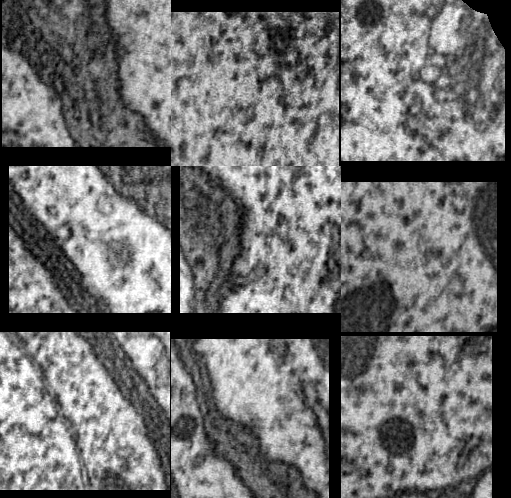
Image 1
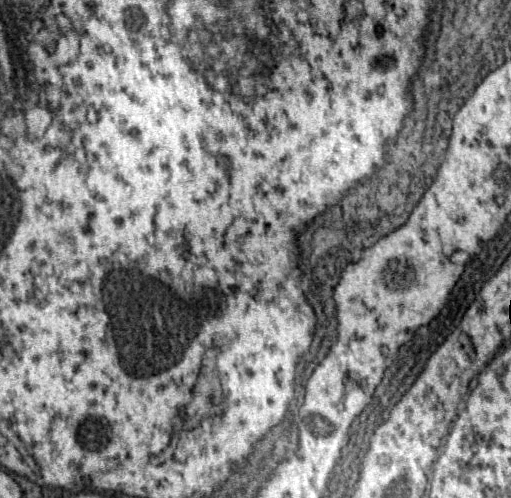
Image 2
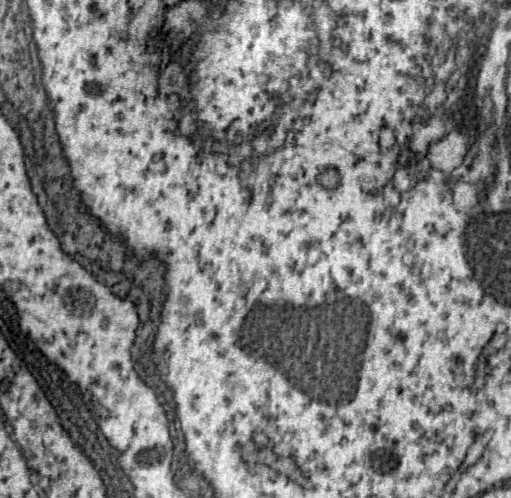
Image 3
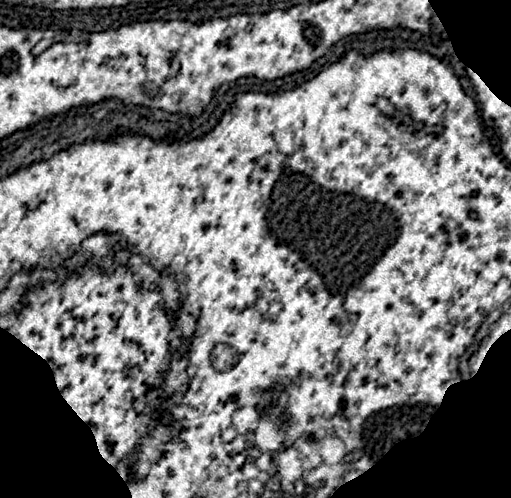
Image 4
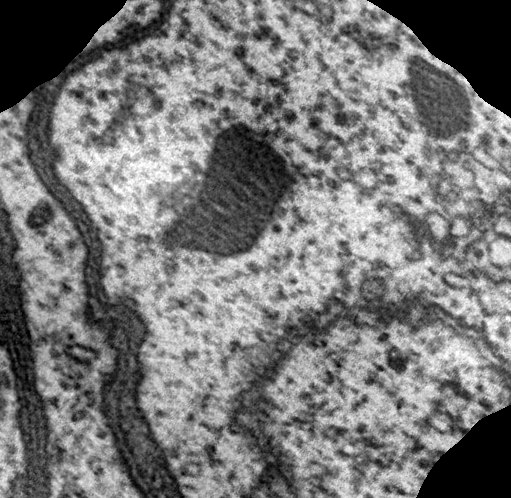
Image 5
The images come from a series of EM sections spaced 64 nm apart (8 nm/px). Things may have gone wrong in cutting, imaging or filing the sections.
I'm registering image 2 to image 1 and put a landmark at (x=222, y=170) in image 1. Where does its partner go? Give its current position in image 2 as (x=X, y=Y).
(x=298, y=190)

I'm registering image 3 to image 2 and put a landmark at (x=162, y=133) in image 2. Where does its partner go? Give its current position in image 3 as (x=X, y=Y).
(x=315, y=160)

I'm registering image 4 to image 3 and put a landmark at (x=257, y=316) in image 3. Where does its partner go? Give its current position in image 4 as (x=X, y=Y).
(x=279, y=213)

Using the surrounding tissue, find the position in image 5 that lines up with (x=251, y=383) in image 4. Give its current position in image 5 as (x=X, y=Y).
(x=398, y=261)

